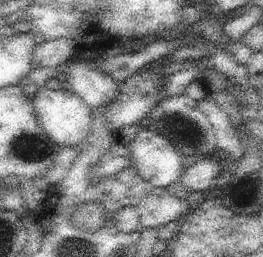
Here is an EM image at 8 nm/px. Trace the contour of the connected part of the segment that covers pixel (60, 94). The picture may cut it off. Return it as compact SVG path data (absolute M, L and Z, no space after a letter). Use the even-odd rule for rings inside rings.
M40 88L32 95L40 126L61 148L80 144L92 132L93 110L73 90Z

